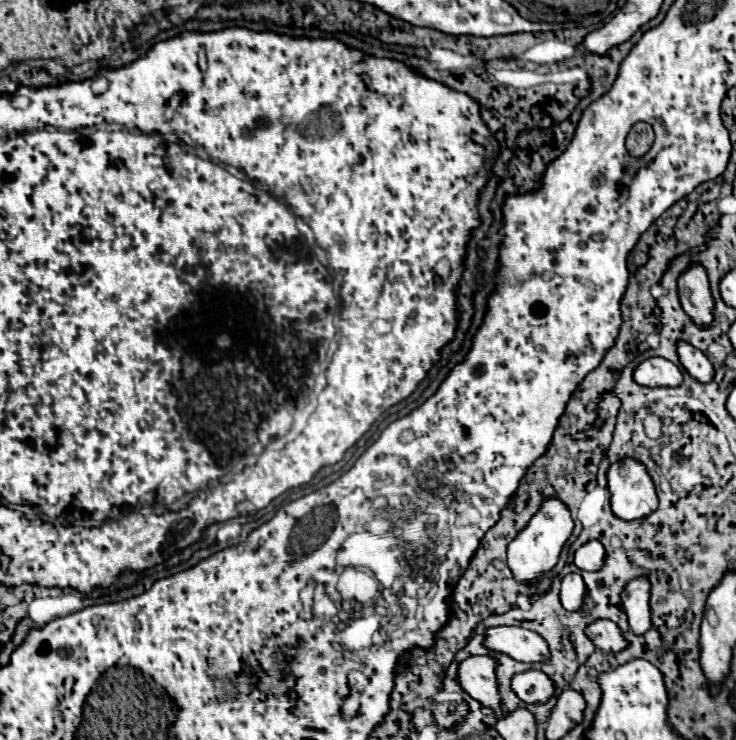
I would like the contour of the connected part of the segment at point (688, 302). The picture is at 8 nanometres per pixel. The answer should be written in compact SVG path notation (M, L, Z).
M700 262L688 266L678 278L678 296L684 312L700 326L710 324L712 320L712 294L708 288L706 270Z

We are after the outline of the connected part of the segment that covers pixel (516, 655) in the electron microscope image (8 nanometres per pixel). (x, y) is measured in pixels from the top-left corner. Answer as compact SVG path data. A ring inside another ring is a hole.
M494 626L484 632L484 648L520 662L546 662L548 644L542 636L520 626Z

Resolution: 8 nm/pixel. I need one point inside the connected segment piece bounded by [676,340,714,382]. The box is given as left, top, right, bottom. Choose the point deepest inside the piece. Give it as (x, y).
(697, 365)

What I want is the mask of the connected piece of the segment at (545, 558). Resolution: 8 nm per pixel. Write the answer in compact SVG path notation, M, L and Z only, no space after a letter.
M546 498L540 504L540 510L528 520L528 526L524 526L524 530L520 530L520 534L508 544L508 566L514 578L520 582L530 582L538 574L548 572L558 562L560 550L564 542L570 538L572 528L574 522L568 506L564 506L560 498Z

